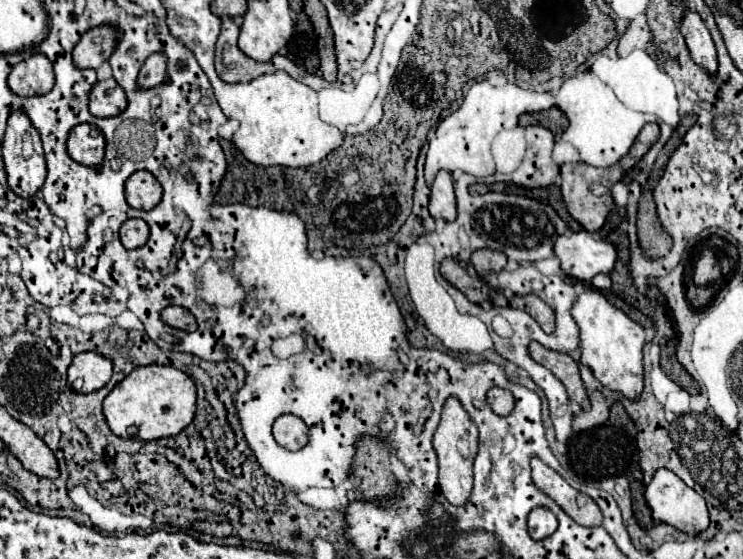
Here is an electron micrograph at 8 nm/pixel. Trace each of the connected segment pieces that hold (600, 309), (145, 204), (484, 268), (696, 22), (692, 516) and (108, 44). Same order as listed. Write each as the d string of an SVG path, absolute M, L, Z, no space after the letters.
M587 289L577 297L571 315L581 331L581 363L593 371L603 387L621 393L629 401L637 401L643 391L643 327L631 321L621 309L613 307L603 293L593 289Z
M135 171L125 181L125 199L133 209L151 211L161 201L163 189L149 171Z
M479 249L471 255L471 265L475 267L475 271L479 275L487 275L487 273L499 273L505 269L507 257L503 253L491 251L491 249Z
M685 9L685 15L679 23L679 29L681 29L681 35L687 43L687 49L689 49L689 55L691 55L691 61L695 65L699 65L701 69L705 69L705 73L709 77L715 77L717 75L717 49L715 49L715 43L713 43L713 37L709 33L709 29L705 27L701 15L697 11L691 11L691 9Z
M657 469L655 471L651 483L645 489L645 499L647 499L647 505L651 507L651 513L653 513L655 521L673 525L675 529L687 533L689 537L695 537L709 527L709 513L707 513L707 505L703 501L703 497L697 495L691 487L687 487L669 469Z
M107 25L87 31L73 49L73 63L79 69L99 69L101 63L113 53L115 41L117 33Z

